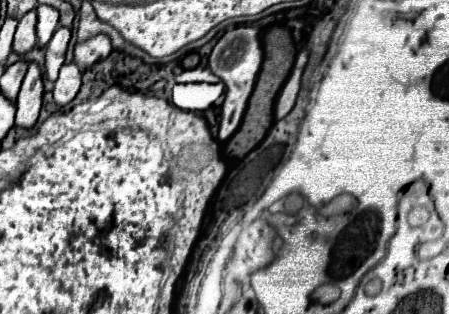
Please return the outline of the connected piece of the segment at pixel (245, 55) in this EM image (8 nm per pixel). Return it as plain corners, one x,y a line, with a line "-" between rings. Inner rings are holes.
238,25
230,31
226,31
222,35
222,39
214,45
212,53
210,53
210,69
214,75
218,75
222,79
225,88
230,92
230,90
235,90
237,94
238,103
236,103
236,109
234,110
230,121
230,131
232,135
239,128
245,109
247,109
249,97
252,94
252,89
254,89
254,83
256,83
256,75
260,71
260,65
262,65
262,57
264,57
264,51
262,51
262,39
260,39
260,29
256,27
246,27
246,25

